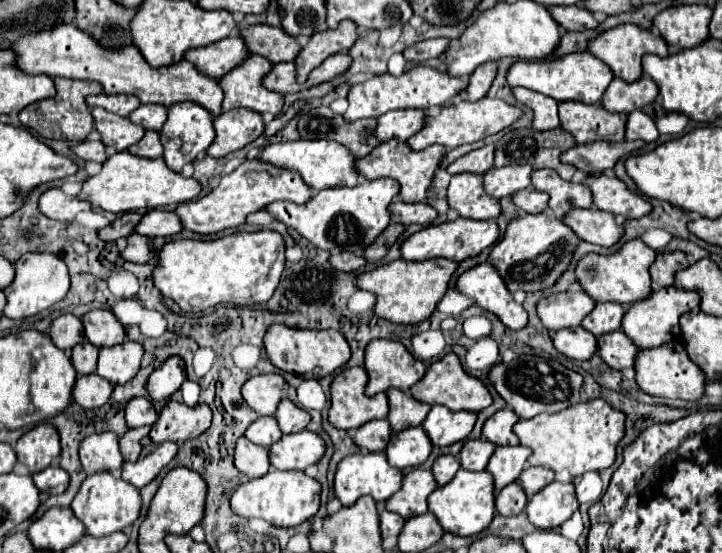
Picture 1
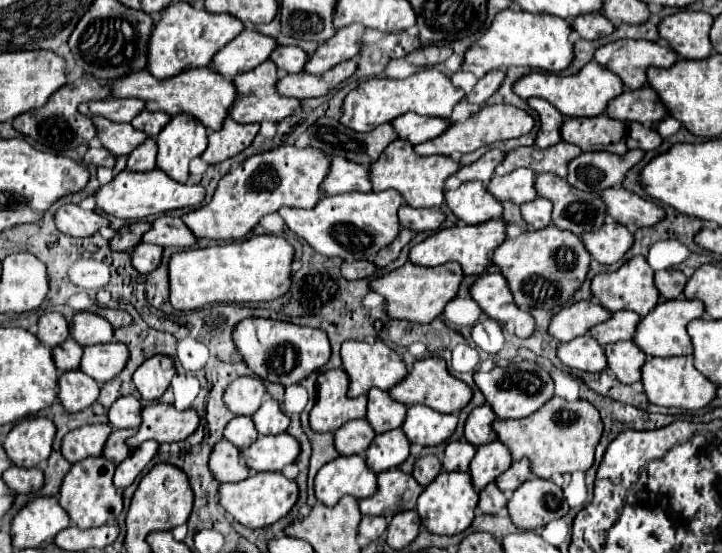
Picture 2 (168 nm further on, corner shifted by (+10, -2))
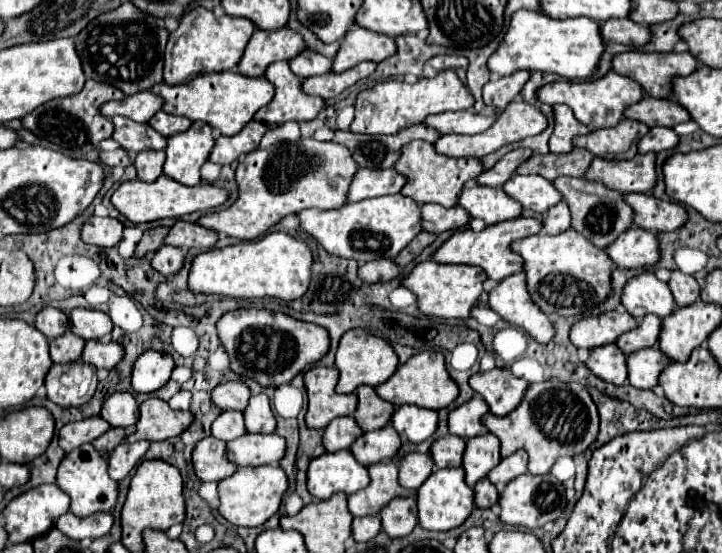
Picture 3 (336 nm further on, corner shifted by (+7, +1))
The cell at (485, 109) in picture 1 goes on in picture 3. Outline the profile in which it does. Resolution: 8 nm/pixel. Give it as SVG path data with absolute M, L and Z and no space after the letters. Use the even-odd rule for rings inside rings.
M513 100L497 118L497 122L485 130L483 134L475 134L475 136L461 136L461 134L445 134L441 136L437 142L435 142L435 148L445 154L445 156L455 156L455 158L465 158L465 156L473 156L473 158L483 158L491 152L497 152L499 148L507 146L507 144L513 144L513 142L519 142L519 140L525 140L525 138L531 138L531 136L537 136L541 134L545 128L549 126L545 114L523 102L523 100Z

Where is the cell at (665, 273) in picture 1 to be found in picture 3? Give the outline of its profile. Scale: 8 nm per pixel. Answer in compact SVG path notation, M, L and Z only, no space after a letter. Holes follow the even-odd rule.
M679 270L671 272L669 288L673 292L677 306L691 306L693 302L699 300L699 294L701 294L701 286L697 284L697 280L689 274L679 272Z

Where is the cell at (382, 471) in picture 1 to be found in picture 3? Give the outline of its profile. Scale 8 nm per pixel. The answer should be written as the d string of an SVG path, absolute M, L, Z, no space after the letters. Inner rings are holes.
M339 450L333 454L325 452L325 454L321 454L321 458L309 462L309 468L307 468L307 490L317 500L327 500L335 492L341 492L341 490L345 494L353 494L357 490L363 490L367 484L369 484L367 468L363 464L359 464L349 450Z

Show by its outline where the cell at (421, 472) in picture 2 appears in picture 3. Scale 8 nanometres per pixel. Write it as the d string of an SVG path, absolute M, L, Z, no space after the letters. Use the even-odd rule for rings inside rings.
M411 452L399 460L399 482L409 490L419 488L431 472L433 472L433 460L429 458L429 454Z

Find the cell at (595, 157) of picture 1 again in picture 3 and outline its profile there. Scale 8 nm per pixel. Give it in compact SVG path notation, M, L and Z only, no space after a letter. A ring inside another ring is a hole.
M637 154L633 160L615 162L595 158L585 174L587 180L599 180L607 188L629 194L629 192L651 192L657 184L655 154Z

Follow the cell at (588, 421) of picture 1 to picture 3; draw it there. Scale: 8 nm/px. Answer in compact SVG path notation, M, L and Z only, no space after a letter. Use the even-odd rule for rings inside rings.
M545 380L531 384L525 390L523 402L519 402L513 414L497 418L495 414L485 414L481 418L483 426L495 434L501 442L501 456L509 456L515 450L525 450L529 456L527 468L531 474L547 474L559 456L581 454L595 442L599 434L599 414L591 400L587 388L571 390L569 384L561 380Z

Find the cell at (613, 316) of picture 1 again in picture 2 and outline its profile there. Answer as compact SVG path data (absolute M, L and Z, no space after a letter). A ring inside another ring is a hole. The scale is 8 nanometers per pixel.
M614 311L614 313L610 313L610 321L604 321L598 327L594 325L594 329L590 329L590 335L602 347L608 343L616 343L616 341L628 341L628 339L632 339L638 319L640 319L640 315L636 315L636 313Z

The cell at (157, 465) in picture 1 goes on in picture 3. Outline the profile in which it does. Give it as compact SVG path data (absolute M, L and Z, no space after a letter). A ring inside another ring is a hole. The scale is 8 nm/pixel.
M139 440L133 444L121 442L121 446L117 446L117 450L113 450L113 454L109 454L109 458L107 458L109 476L115 482L123 480L137 466L137 462L143 458L147 448L149 448L147 440Z

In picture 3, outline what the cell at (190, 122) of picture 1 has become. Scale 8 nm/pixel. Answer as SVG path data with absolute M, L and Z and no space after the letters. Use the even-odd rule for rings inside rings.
M193 122L193 126L187 132L169 138L163 174L185 186L199 186L199 170L207 162L213 146L215 138L211 128L205 122Z

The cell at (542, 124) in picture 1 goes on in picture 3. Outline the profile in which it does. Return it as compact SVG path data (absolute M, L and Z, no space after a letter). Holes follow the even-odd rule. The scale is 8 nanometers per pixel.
M553 106L555 110L555 130L549 140L549 148L553 154L567 154L573 150L573 138L579 134L589 134L591 130L577 122L573 112L567 106Z

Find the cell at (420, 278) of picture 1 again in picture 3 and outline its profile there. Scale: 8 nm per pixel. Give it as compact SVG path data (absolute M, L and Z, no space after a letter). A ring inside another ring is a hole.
M429 260L417 264L411 274L403 280L403 286L419 298L417 304L423 314L437 318L471 318L471 310L483 294L483 280L487 280L487 274L477 266L437 264Z

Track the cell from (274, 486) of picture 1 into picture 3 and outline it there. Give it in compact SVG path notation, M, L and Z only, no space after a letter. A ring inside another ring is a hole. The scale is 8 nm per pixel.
M279 466L239 468L233 476L219 482L217 512L235 526L261 526L279 510L285 490L287 490L287 476Z

